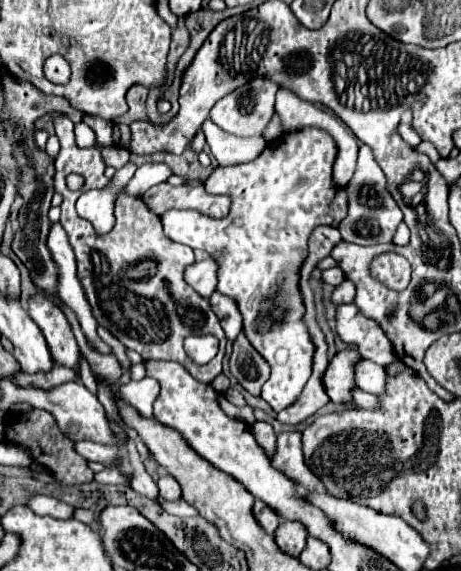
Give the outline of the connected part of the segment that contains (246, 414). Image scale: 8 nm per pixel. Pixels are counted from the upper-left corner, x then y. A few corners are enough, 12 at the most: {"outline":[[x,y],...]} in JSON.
{"outline":[[218,396],[222,410],[228,416],[246,424],[254,424],[256,418],[250,406],[236,408],[222,396]]}

